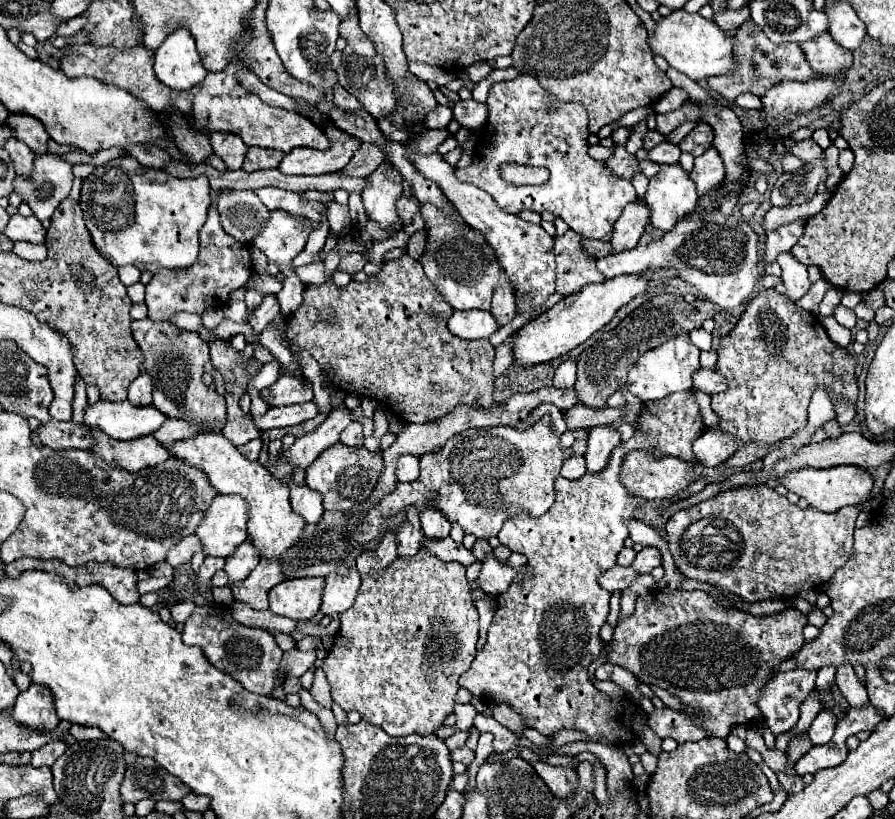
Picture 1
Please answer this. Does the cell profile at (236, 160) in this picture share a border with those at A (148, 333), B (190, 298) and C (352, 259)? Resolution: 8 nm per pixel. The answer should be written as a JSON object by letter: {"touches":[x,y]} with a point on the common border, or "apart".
{"A":"apart","B":"apart","C":"apart"}

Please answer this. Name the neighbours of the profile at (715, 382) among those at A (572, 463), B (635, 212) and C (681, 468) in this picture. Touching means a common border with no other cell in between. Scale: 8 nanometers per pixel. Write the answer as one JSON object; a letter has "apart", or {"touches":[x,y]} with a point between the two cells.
{"A":"apart","B":"apart","C":"apart"}

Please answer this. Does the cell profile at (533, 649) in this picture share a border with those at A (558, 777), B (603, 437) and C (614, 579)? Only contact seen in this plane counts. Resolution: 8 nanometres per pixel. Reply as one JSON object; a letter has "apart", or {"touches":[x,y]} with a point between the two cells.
{"A":"apart","B":{"touches":[607,461]},"C":{"touches":[600,584]}}

